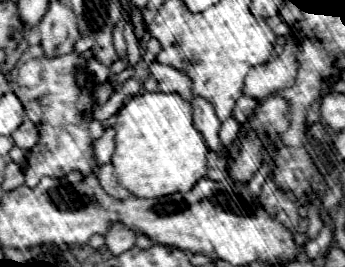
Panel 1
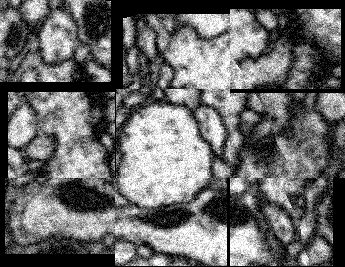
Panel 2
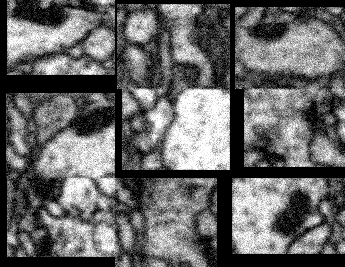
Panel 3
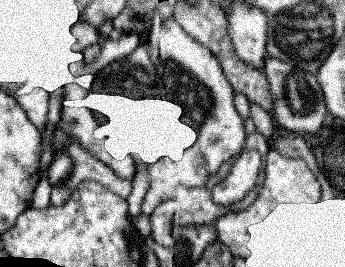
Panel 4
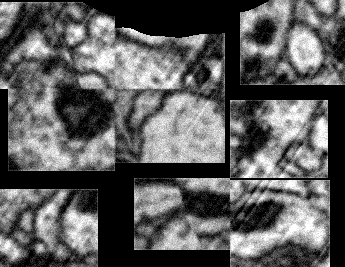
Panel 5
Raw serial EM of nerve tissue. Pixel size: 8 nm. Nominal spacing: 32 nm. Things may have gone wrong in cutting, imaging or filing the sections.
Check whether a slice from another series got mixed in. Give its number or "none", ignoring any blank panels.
4

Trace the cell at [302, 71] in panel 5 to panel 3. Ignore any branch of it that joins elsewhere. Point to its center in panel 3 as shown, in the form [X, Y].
[78, 195]

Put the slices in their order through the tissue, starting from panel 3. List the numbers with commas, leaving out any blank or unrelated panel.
3, 1, 2, 5

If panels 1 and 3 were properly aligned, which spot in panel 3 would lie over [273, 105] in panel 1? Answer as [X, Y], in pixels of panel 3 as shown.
[204, 20]

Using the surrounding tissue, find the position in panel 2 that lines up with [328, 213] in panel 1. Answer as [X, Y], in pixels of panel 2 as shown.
[311, 200]

